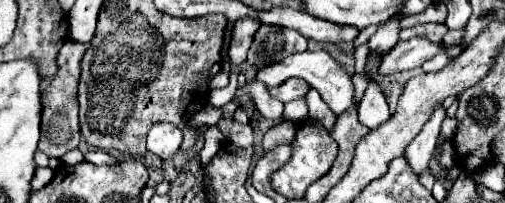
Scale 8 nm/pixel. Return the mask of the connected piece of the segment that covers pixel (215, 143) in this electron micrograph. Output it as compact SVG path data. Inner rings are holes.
M216 125L209 126L204 132L204 146L199 153L199 161L202 166L207 165L216 155L225 141L225 137Z

